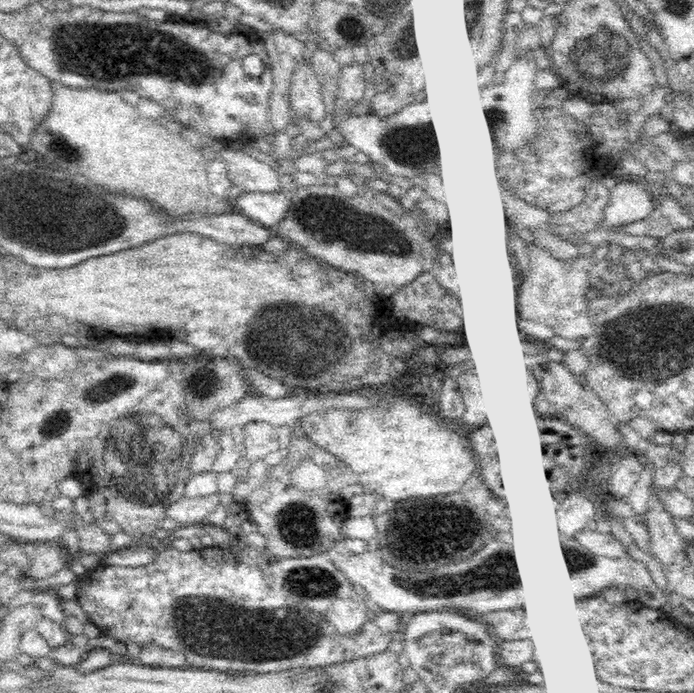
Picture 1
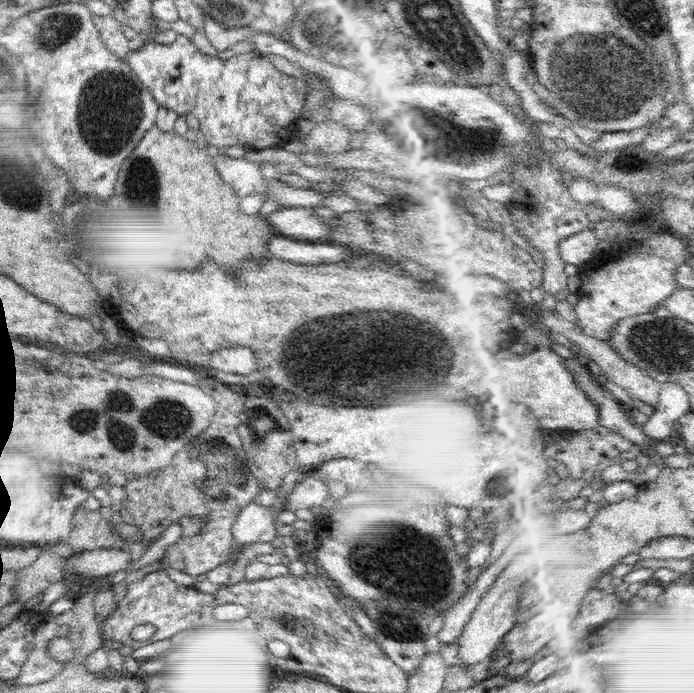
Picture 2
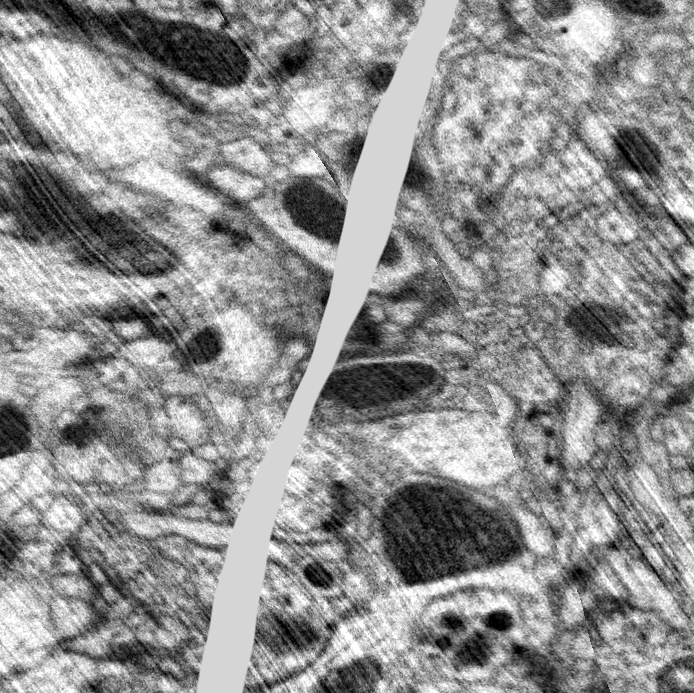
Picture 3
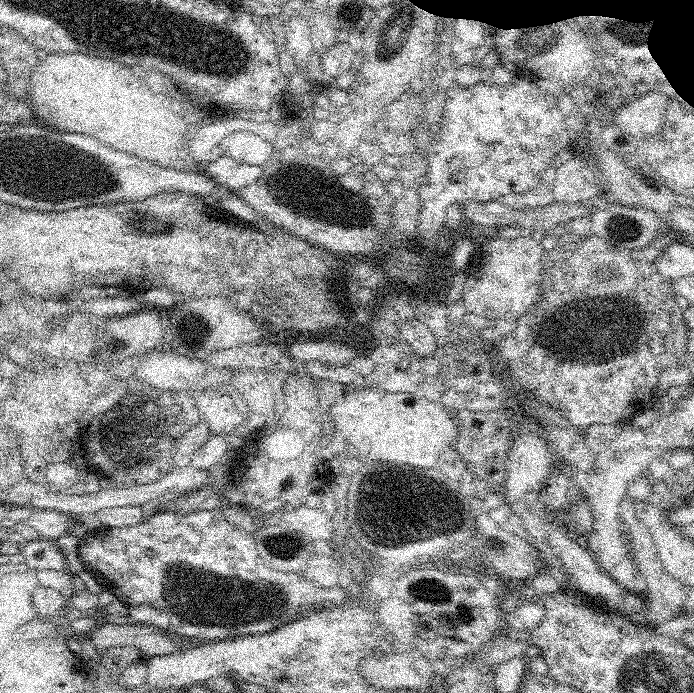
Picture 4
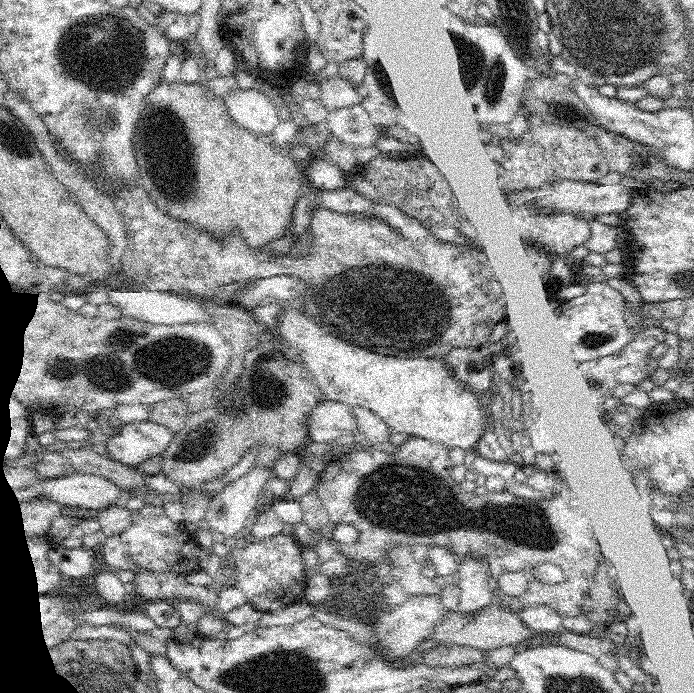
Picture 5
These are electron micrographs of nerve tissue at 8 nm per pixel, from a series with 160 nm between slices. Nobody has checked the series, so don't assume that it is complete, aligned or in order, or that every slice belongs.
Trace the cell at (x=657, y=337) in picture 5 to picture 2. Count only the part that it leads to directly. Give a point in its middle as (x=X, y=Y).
(x=583, y=450)

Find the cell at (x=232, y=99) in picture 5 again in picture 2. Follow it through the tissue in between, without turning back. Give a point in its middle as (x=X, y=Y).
(x=245, y=178)

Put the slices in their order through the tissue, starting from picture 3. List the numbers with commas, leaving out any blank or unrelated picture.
3, 4, 1, 2, 5

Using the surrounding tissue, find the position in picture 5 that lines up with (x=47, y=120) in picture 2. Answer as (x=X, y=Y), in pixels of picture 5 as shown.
(x=29, y=57)

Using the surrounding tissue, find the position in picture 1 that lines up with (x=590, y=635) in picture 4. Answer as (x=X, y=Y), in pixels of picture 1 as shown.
(x=654, y=637)

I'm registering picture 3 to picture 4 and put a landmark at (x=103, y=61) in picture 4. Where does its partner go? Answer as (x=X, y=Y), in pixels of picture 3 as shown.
(x=86, y=64)

